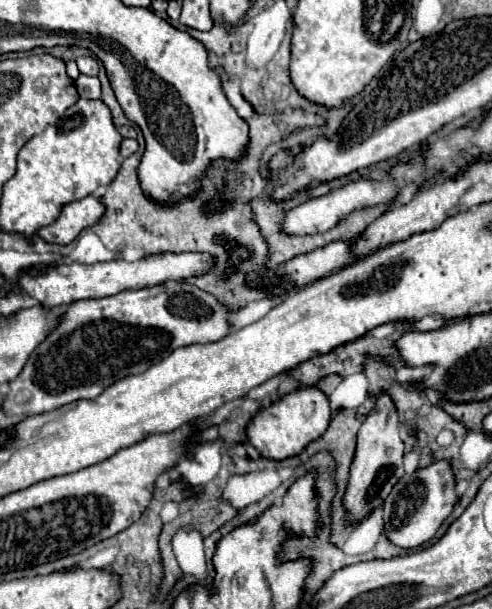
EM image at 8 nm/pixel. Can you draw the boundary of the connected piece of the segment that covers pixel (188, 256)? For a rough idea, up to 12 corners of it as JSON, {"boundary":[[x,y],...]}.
{"boundary":[[205,252],[59,264],[19,286],[55,308],[181,282],[215,268]]}

